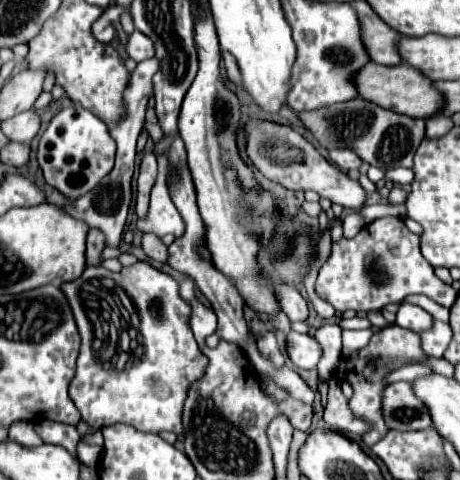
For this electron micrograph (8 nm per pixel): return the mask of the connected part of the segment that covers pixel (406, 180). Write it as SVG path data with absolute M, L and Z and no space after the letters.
M395 168L395 170L389 170L387 174L385 174L385 178L387 180L391 180L391 182L395 182L395 184L401 184L401 186L407 186L407 184L411 184L413 182L413 170L407 170L407 168Z

